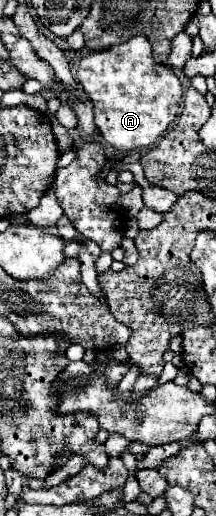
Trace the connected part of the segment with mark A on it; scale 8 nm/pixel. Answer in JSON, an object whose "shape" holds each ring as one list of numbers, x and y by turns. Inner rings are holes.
{"shape":[[141,34,133,36,129,42,81,58,77,82,95,104,95,124,101,136,119,152,139,150,161,138,175,120,183,100,177,74,163,64,155,64,151,44]]}

